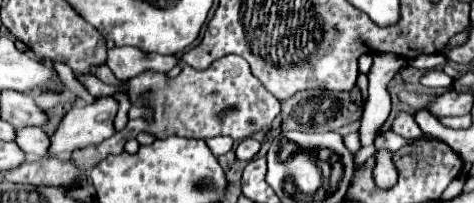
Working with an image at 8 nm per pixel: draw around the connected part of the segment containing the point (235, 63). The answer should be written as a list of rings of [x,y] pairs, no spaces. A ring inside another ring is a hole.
[[[235,54],[223,56],[221,60],[215,60],[207,70],[199,72],[191,66],[183,66],[181,74],[177,78],[167,78],[167,74],[145,70],[139,76],[131,78],[125,86],[115,88],[105,82],[101,82],[97,76],[81,76],[79,78],[85,88],[94,97],[111,96],[115,90],[123,90],[129,94],[131,104],[135,106],[153,106],[155,108],[155,120],[149,124],[145,120],[129,120],[127,126],[117,132],[113,138],[103,140],[101,146],[95,148],[81,148],[79,152],[73,152],[71,160],[73,164],[89,172],[109,154],[121,154],[127,140],[135,138],[139,132],[149,132],[155,138],[167,138],[167,136],[185,136],[185,138],[213,138],[213,136],[231,136],[233,140],[243,140],[253,136],[259,130],[265,130],[271,126],[273,118],[281,112],[281,104],[277,98],[269,96],[265,88],[261,88],[261,82],[251,74],[249,64]]]

